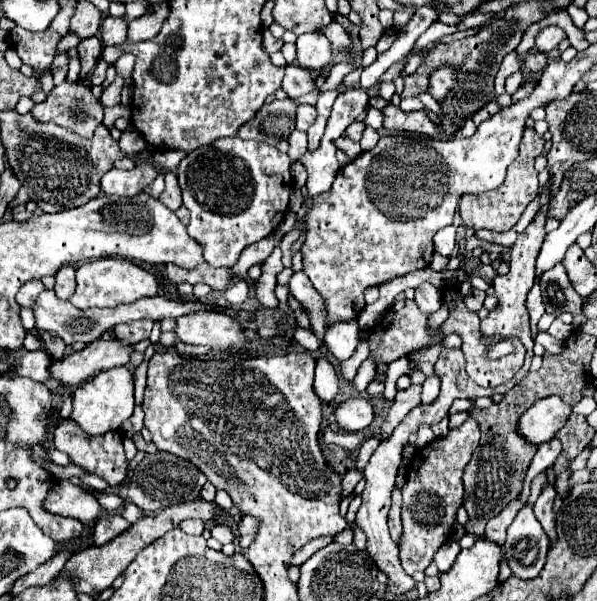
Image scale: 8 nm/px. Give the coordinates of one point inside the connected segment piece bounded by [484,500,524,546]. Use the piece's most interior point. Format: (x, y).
(495, 532)

